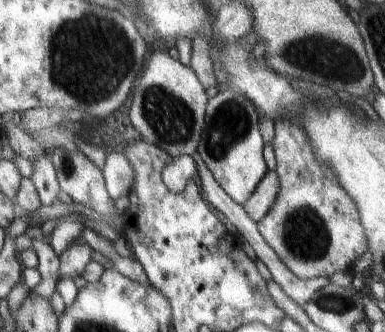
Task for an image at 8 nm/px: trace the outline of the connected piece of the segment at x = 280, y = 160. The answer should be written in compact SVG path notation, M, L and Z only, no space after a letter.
M287 118L285 120L275 120L275 136L272 141L273 150L276 159L277 176L279 177L279 194L271 208L257 222L257 228L265 242L275 251L275 254L281 259L281 262L289 270L303 279L316 279L319 277L330 278L337 270L350 272L355 260L360 258L367 250L369 244L367 236L363 232L357 206L354 206L354 200L343 190L335 174L315 158L315 150L311 146L311 140L303 132L299 118Z

